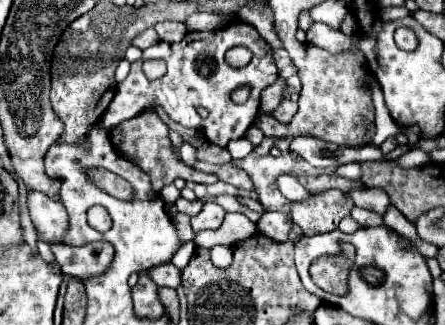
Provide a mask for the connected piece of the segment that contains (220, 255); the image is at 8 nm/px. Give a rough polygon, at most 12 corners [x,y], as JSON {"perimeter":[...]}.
{"perimeter":[[226,245],[210,249],[216,267],[232,263],[232,251]]}

